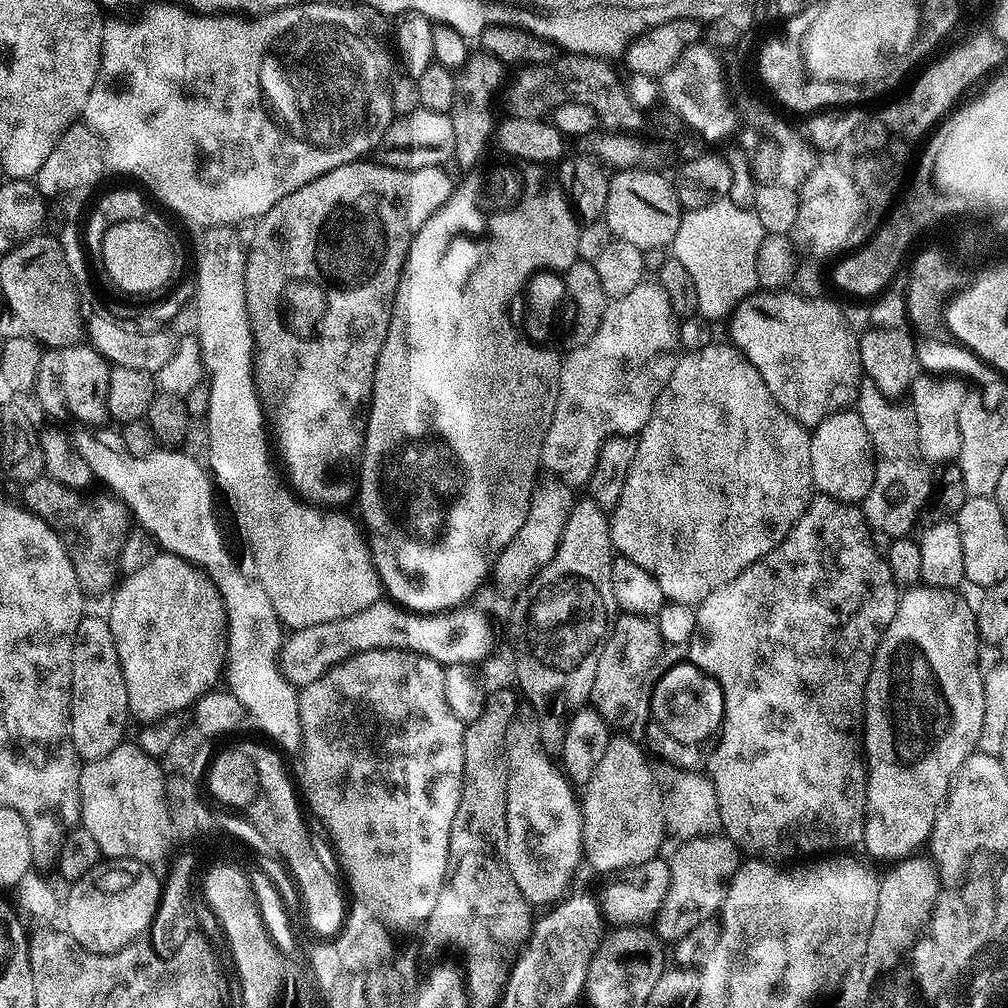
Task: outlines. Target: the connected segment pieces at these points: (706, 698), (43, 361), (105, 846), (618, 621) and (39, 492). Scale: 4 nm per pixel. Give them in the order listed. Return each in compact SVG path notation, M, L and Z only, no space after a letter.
M691 662L675 664L660 680L655 681L653 688L654 692L650 694L653 719L674 740L699 745L710 734L715 735L719 731L725 710L721 686Z
M81 342L69 348L50 348L40 353L34 397L53 416L53 421L77 420L80 426L109 423L106 394L110 386L110 365L95 348Z
M125 742L118 745L106 758L89 760L80 770L80 819L79 823L96 839L101 857L116 862L139 862L151 865L167 854L172 840L168 830L166 773L157 761L140 749L139 743Z
M617 615L606 646L602 646L602 658L598 658L590 697L591 707L608 723L609 729L628 730L639 718L640 703L646 700L644 684L648 680L648 671L665 646L660 627L653 617Z
M46 474L23 485L23 507L42 518L58 534L68 551L74 574L78 574L80 589L89 597L111 593L121 571L120 555L129 532L134 527L133 517L121 499L106 496L84 496L83 491L67 488Z

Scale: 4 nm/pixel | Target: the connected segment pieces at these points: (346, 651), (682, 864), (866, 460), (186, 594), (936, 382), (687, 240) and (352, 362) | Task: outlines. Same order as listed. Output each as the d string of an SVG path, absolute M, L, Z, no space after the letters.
M388 598L376 600L366 610L358 610L358 614L343 616L330 622L315 624L309 628L295 629L283 641L279 650L279 670L293 686L303 686L322 678L322 674L329 672L335 664L340 664L346 658L350 658L355 652L365 652L370 648L407 648L410 652L416 652L414 646L414 626L416 626L416 612L410 612L407 608Z
M723 834L685 840L679 847L670 856L669 889L666 890L660 913L654 921L654 931L664 942L682 939L690 934L690 930L694 930L694 926L698 926L698 922L713 919L723 909L732 875L739 870L742 863L740 849Z
M854 410L836 412L811 429L811 434L810 470L815 491L832 500L859 505L870 494L876 473L876 457L862 418Z
M161 551L146 566L142 566L136 572L129 572L119 581L118 587L111 593L112 605L106 611L106 619L110 626L110 634L114 634L114 646L118 650L118 662L122 666L122 678L126 678L126 698L128 710L133 721L151 722L163 720L166 716L174 716L183 713L183 708L191 709L200 697L213 691L217 687L216 679L221 679L225 671L225 656L228 650L228 626L227 616L224 613L223 598L215 588L214 582L195 564L173 556L169 552Z
M917 374L912 377L910 389L910 406L914 410L914 418L918 422L918 442L920 453L929 465L947 465L960 459L962 450L962 434L958 426L958 410L962 410L962 402L966 395L965 381L951 375Z
M731 200L711 203L701 210L685 211L681 215L679 228L672 243L672 256L682 263L693 278L695 293L698 294L697 313L704 319L717 322L716 320L722 317L729 317L733 309L755 291L757 250L765 235L753 211Z
M353 162L343 164L334 170L330 170L326 174L322 174L318 178L314 178L314 182L306 182L306 186L302 186L298 190L294 190L294 194L286 194L286 198L282 198L282 202L278 202L278 206L274 206L259 220L255 221L252 232L252 245L246 248L246 259L244 262L244 293L246 294L246 306L248 307L248 320L252 324L252 342L254 345L254 379L256 381L256 394L260 397L260 407L263 409L267 427L270 429L271 439L274 441L274 448L280 451L280 460L284 463L283 475L286 477L287 483L290 485L291 491L295 493L301 501L307 502L312 506L323 506L328 510L336 510L344 504L348 499L355 497L358 492L358 469L360 467L360 457L364 455L364 430L366 427L366 409L372 399L372 383L374 382L374 370L376 369L376 359L382 350L382 346L386 342L386 334L388 327L392 321L392 304L396 301L396 291L398 290L398 282L400 276L404 272L404 263L408 257L408 251L412 245L412 237L416 235L416 231L422 227L429 218L445 204L454 194L454 180L444 173L443 167L438 168L391 168L379 162L371 162L372 164L364 164L368 162Z

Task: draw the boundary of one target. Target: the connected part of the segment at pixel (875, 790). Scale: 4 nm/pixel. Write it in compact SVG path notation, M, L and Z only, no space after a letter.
M951 588L907 589L872 659L864 691L862 747L868 769L868 806L863 847L880 860L896 862L927 845L958 766L977 751L980 742L982 714L986 714L984 677L980 668L982 641L976 632L973 605L968 605L960 594Z

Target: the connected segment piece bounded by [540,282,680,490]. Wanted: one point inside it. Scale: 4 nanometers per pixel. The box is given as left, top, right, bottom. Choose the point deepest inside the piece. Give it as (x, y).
(608, 386)

